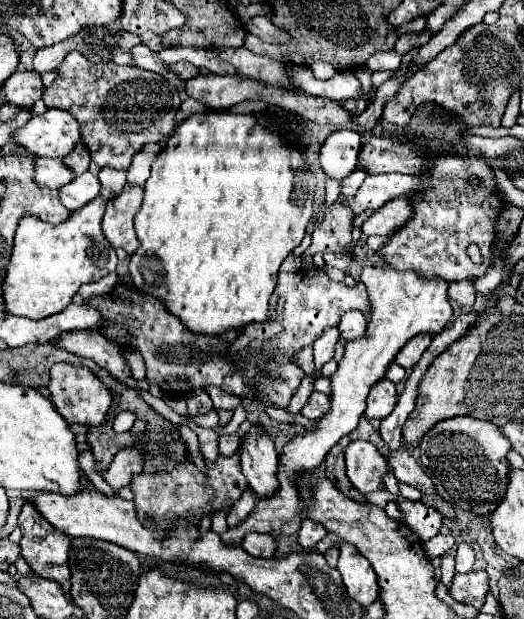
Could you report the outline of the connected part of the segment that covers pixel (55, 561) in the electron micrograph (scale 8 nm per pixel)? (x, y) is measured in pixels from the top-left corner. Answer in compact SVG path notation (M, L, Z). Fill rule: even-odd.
M29 502L23 504L23 510L19 514L19 528L23 532L21 538L21 554L27 560L29 568L47 580L55 580L61 590L65 592L65 598L69 600L69 588L71 588L71 572L69 572L69 538L65 538L65 534L57 534L57 530L53 530L53 526L49 526L45 522L45 518L41 518L41 514L37 514L37 510L33 510L33 506L29 506Z

